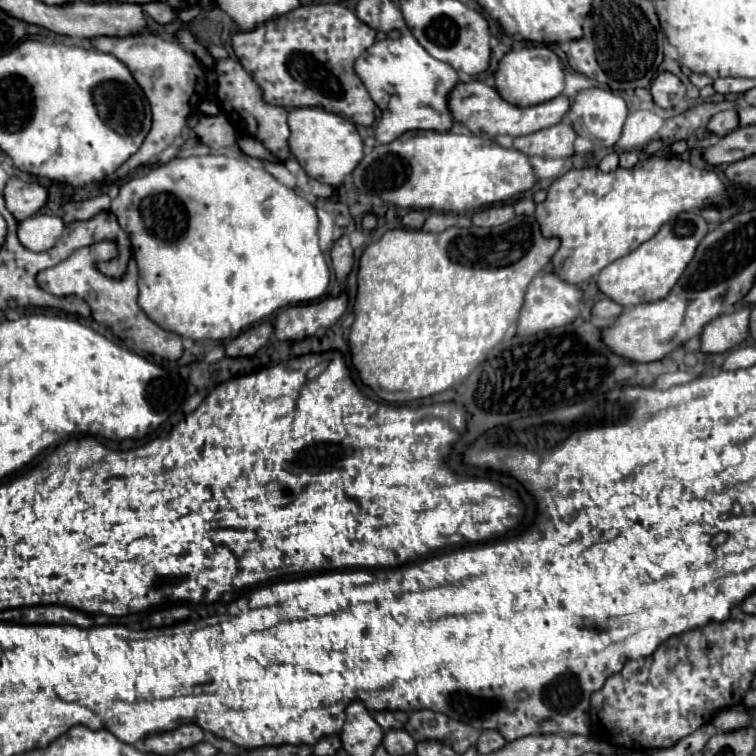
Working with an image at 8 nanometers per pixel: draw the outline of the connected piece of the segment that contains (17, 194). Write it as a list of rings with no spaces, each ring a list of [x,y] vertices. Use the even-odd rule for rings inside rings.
[[[12,177],[6,183],[4,199],[6,199],[8,211],[18,221],[24,221],[46,205],[48,189],[38,183],[26,183],[26,181],[20,181],[18,177]]]

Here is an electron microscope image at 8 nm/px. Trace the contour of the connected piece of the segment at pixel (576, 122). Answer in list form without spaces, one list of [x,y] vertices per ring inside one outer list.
[[[600,87],[578,91],[568,111],[576,133],[586,131],[596,137],[604,147],[616,145],[626,115],[628,109],[624,99]]]

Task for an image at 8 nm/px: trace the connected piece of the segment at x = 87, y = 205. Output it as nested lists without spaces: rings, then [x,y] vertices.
[[[100,195],[100,197],[94,197],[94,199],[86,199],[86,201],[80,201],[80,203],[70,203],[70,207],[64,207],[66,209],[64,221],[70,223],[70,221],[92,219],[94,215],[98,215],[100,211],[106,211],[108,207],[110,207],[110,199],[106,195]]]

